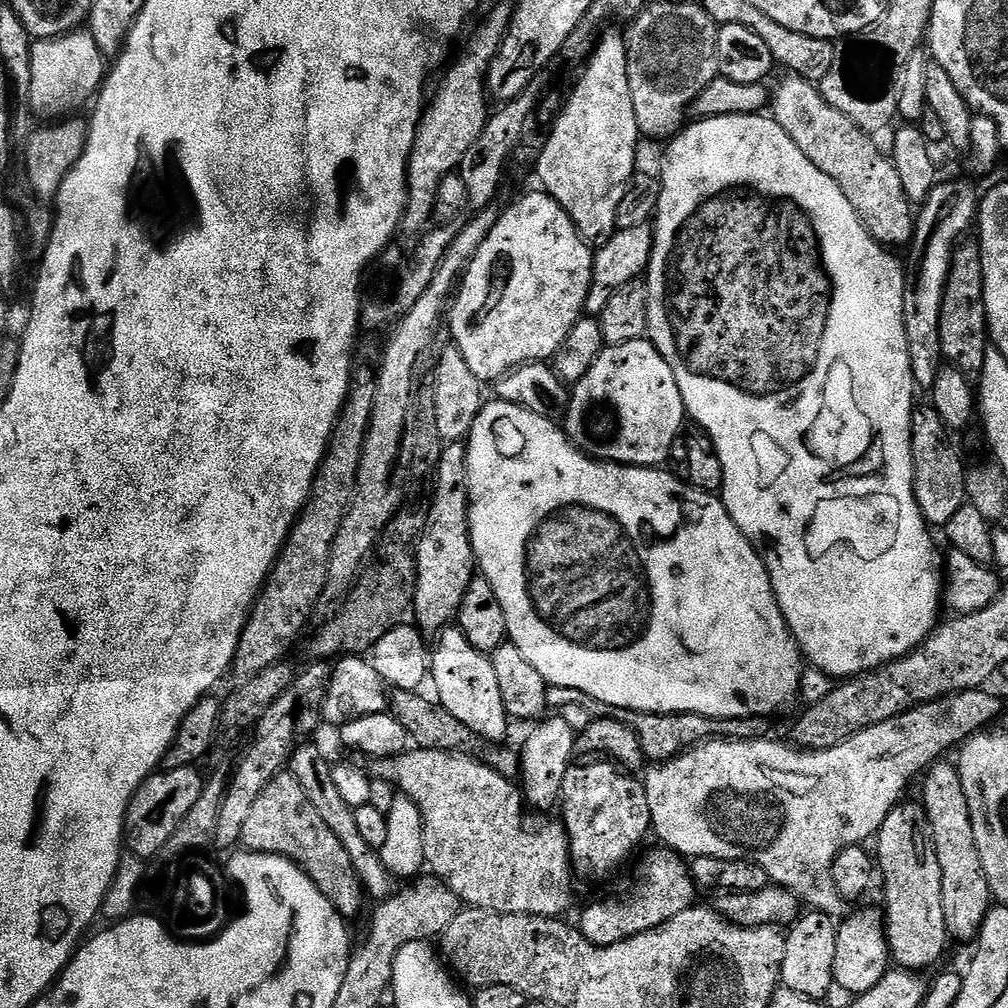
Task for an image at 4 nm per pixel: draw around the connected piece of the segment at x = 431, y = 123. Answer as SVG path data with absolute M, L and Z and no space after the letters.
M494 9L488 21L477 30L476 37L469 42L468 53L449 70L448 77L441 82L436 97L427 101L420 124L416 127L414 146L408 159L408 203L402 217L402 236L404 232L409 242L419 240L433 223L432 212L434 216L436 195L442 178L453 175L459 169L462 158L466 158L466 150L478 142L486 126L490 115L490 97L486 87L488 68L504 43L509 23L509 9Z

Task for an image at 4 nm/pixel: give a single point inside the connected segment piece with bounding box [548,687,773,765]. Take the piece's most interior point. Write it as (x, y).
(664, 736)

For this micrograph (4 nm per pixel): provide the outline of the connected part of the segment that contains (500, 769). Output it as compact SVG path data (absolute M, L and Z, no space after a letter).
M395 690L390 696L390 711L392 715L406 726L408 739L417 749L438 750L449 752L455 756L470 756L474 760L480 760L486 766L490 766L502 778L516 782L520 779L520 753L515 747L503 748L505 745L500 742L493 742L474 734L470 726L458 722L450 710L446 710L435 699L420 696L419 691L407 692L406 690Z

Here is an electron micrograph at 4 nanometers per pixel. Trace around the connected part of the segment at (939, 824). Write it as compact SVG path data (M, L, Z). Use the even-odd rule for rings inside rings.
M944 758L937 760L923 773L922 803L930 822L934 854L938 854L938 867L942 870L942 915L946 918L946 930L953 941L972 942L980 934L980 927L994 903L994 897L974 842L974 822L970 818L966 790L962 790L959 767L946 761Z

